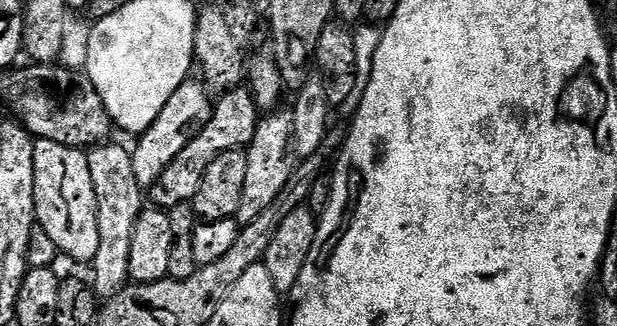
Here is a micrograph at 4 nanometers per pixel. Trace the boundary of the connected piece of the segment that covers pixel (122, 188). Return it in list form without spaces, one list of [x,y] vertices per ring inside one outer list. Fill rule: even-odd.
[[[113,143],[93,145],[87,150],[90,163],[90,179],[96,192],[96,214],[98,215],[98,255],[90,262],[90,269],[96,272],[94,288],[96,296],[107,299],[114,296],[129,284],[128,268],[132,244],[136,234],[136,221],[140,218],[146,205],[142,186],[134,179],[132,154],[126,148]]]

